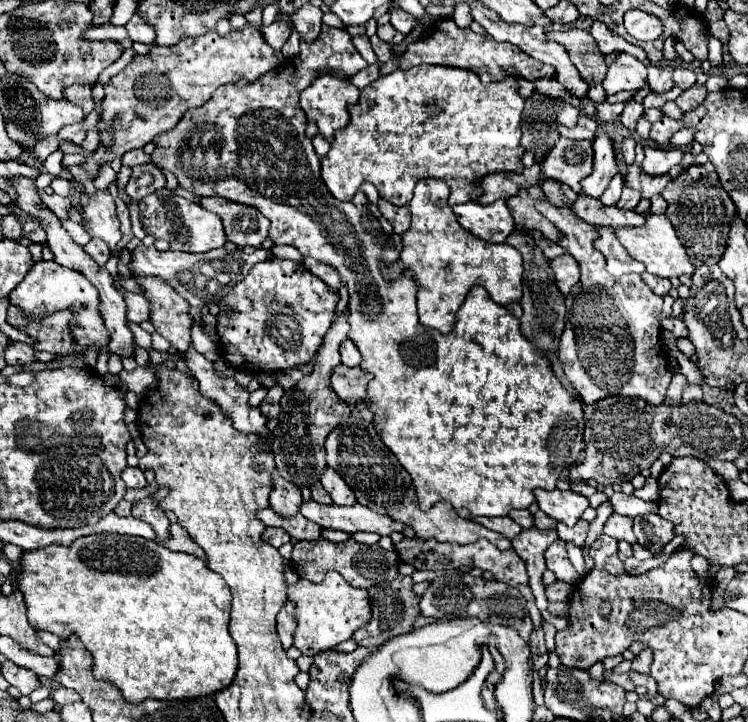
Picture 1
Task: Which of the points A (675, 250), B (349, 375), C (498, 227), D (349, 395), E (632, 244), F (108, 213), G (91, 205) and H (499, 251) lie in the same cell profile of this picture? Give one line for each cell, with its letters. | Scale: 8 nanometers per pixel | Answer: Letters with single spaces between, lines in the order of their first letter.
A E
B D
C
F G
H

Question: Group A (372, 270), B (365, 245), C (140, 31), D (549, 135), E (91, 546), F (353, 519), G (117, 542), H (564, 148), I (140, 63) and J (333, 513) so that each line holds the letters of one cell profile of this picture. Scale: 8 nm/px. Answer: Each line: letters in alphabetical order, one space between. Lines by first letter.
A B
C
D
E G
F J
H
I

